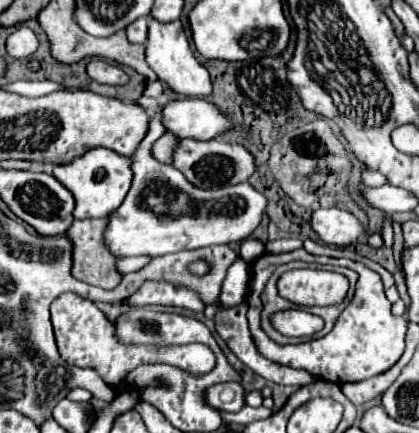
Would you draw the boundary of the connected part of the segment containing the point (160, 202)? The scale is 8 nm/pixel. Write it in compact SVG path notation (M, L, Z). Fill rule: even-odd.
M156 113L148 125L144 143L140 143L136 155L130 157L134 173L132 187L122 205L108 217L104 247L116 257L158 257L184 249L248 239L262 219L266 197L250 187L250 183L228 185L212 191L194 187L174 165L164 167L164 163L152 159L152 143L156 143L162 133L162 117Z

